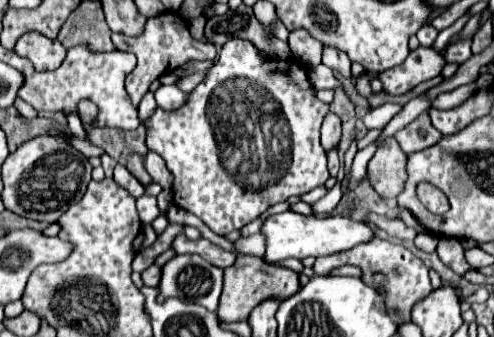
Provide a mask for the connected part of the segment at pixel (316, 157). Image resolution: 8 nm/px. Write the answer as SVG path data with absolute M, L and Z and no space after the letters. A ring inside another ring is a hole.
M241 38L227 40L223 44L221 58L213 64L207 78L189 94L187 104L181 106L175 112L165 112L165 110L157 108L155 114L147 122L147 148L157 152L167 162L167 168L173 174L173 200L175 200L175 204L179 208L195 214L197 218L201 218L215 234L225 236L225 234L239 230L245 224L253 222L269 206L273 206L277 202L285 202L291 196L301 196L305 192L311 192L317 186L323 186L329 178L329 170L327 170L327 154L325 154L325 150L319 142L319 128L323 124L323 116L327 116L327 112L329 112L329 104L321 102L315 94L317 94L317 90L309 80L309 70L303 64L299 64L295 58L287 58L287 60L271 58L271 60L267 60L267 58L261 58L261 52L249 40L241 40Z

